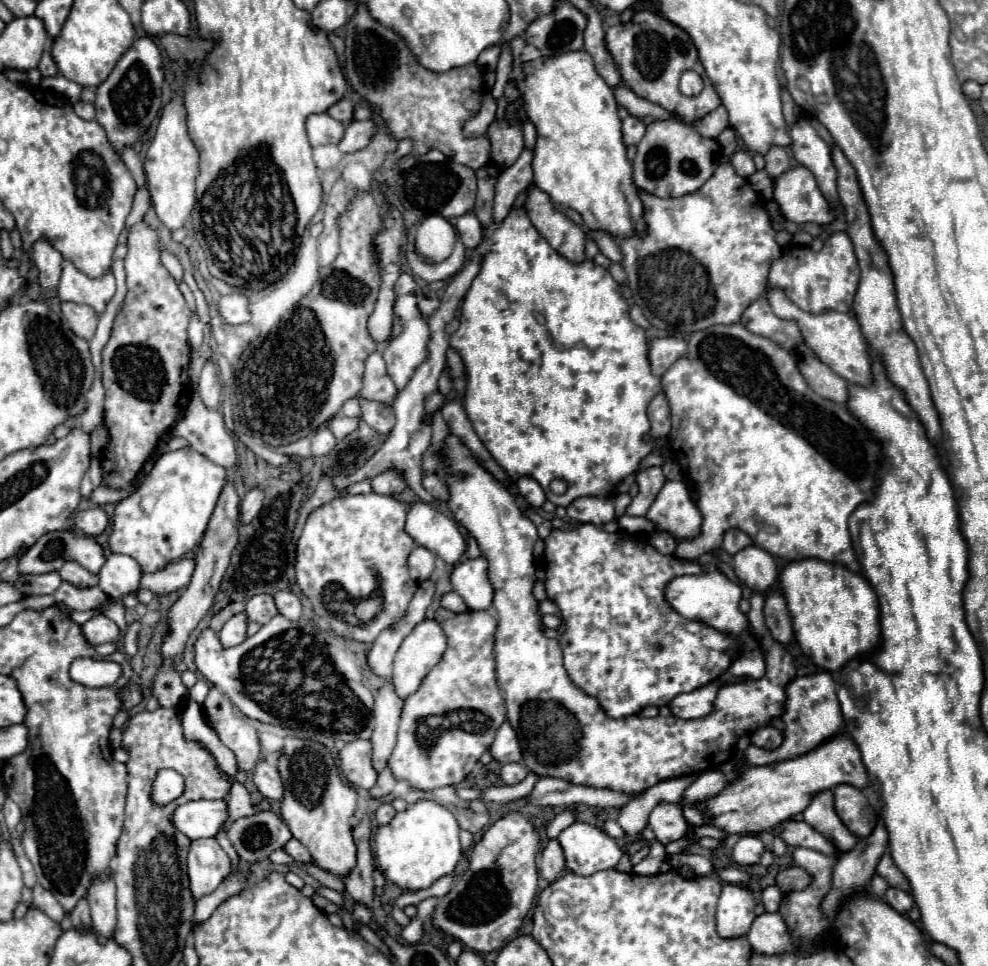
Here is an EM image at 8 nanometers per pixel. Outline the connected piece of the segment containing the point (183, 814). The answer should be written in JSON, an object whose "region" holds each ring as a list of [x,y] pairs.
{"region":[[[223,800],[187,802],[175,808],[171,822],[179,832],[189,836],[191,840],[215,836],[217,830],[225,824],[225,802]]]}

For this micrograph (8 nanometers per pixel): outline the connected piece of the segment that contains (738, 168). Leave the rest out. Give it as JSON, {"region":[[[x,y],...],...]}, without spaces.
{"region":[[[735,152],[735,154],[731,156],[731,164],[733,164],[735,172],[737,172],[739,176],[743,176],[743,178],[749,178],[749,176],[755,172],[753,158],[751,158],[751,154],[747,154],[747,152]]]}

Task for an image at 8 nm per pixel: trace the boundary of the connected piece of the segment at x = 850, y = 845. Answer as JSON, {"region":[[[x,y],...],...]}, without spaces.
{"region":[[[831,792],[817,794],[811,800],[809,808],[805,808],[803,818],[809,826],[813,826],[827,840],[831,840],[839,852],[849,852],[855,848],[857,838],[841,824],[841,818],[837,816],[837,812],[833,808],[833,794]]]}

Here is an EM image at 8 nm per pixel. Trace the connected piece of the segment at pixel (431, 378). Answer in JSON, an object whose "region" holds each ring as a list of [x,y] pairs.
{"region":[[[481,244],[481,246],[477,248],[477,254],[469,260],[469,264],[447,284],[447,288],[445,288],[447,296],[443,294],[441,306],[431,314],[429,320],[431,320],[433,340],[429,340],[429,360],[425,360],[425,364],[421,364],[421,368],[417,368],[417,372],[413,374],[413,378],[409,380],[409,384],[397,392],[397,396],[395,396],[395,400],[393,400],[393,412],[395,412],[397,422],[395,422],[395,428],[391,430],[389,438],[387,438],[385,444],[369,458],[369,462],[367,462],[361,470],[357,470],[357,472],[351,474],[351,476],[337,476],[337,478],[333,478],[333,484],[335,484],[337,488],[345,488],[345,486],[349,486],[349,484],[353,484],[353,482],[357,482],[357,480],[363,480],[363,478],[373,478],[373,476],[377,476],[377,474],[381,474],[381,472],[385,472],[385,470],[389,470],[389,468],[393,466],[393,468],[399,468],[399,470],[403,472],[405,480],[409,482],[409,488],[411,488],[423,502],[433,502],[433,496],[431,496],[431,494],[423,488],[423,484],[421,484],[421,456],[423,456],[423,452],[427,450],[427,446],[431,444],[431,426],[423,424],[423,400],[425,400],[425,396],[429,396],[431,392],[435,392],[437,380],[439,380],[439,376],[441,376],[441,372],[443,372],[443,368],[445,368],[445,364],[447,364],[447,362],[445,362],[445,350],[449,348],[449,334],[445,332],[445,328],[447,328],[449,320],[455,316],[455,308],[459,306],[461,298],[465,296],[465,292],[467,292],[469,286],[471,286],[473,276],[475,276],[477,270],[479,270],[479,256],[481,256],[483,250],[485,250],[485,244]]]}

